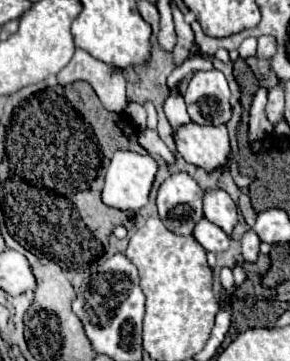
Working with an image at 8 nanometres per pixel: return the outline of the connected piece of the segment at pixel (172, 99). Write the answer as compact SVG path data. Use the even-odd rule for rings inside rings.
M175 87L175 89L169 89L167 97L165 97L165 103L163 103L163 109L165 109L165 115L171 123L171 127L177 127L185 121L189 121L189 113L185 109L185 103L183 103L183 95L181 91Z

